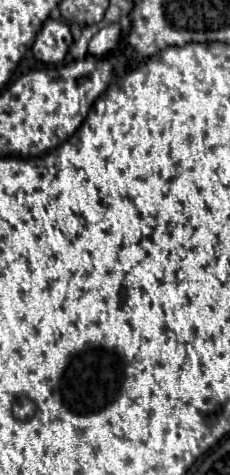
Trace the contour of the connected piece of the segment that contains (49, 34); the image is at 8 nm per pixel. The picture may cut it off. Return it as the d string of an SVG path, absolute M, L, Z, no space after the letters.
M47 19L33 43L33 55L41 63L55 65L65 59L71 43L73 39L71 39L69 25L61 19Z

